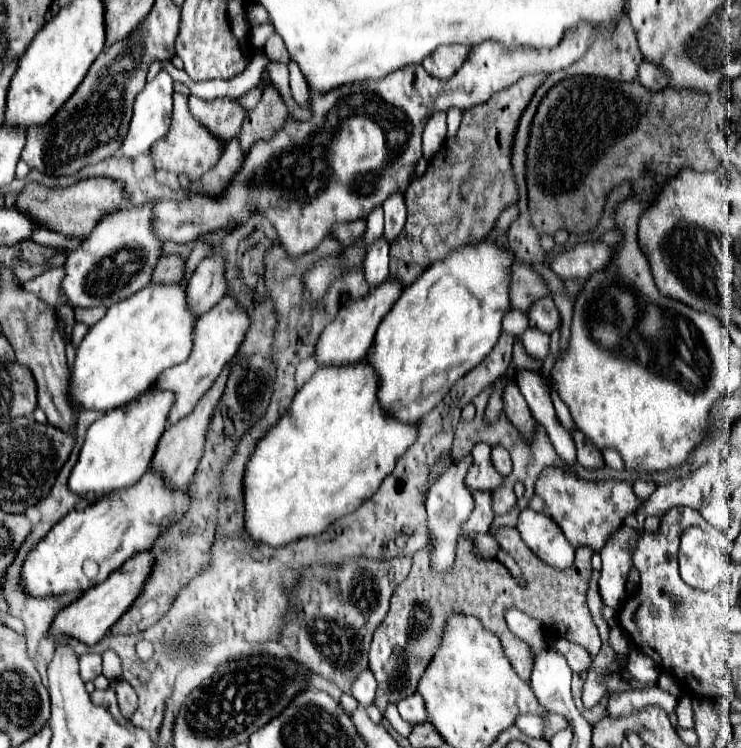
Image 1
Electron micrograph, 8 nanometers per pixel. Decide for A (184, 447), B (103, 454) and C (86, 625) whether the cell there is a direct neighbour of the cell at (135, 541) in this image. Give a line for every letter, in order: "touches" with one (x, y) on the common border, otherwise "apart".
A: touches (165, 481)
B: touches (117, 489)
C: touches (116, 570)

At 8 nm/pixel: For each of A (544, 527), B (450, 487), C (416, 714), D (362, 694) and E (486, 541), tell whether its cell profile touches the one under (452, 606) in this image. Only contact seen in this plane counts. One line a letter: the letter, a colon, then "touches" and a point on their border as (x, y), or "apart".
A: touches (537, 555)
B: touches (453, 559)
C: touches (405, 697)
D: touches (376, 683)
E: touches (477, 553)

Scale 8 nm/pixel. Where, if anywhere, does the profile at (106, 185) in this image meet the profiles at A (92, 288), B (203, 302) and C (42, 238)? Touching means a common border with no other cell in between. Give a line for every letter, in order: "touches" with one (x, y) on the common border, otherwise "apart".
A: touches (102, 218)
B: apart
C: touches (60, 233)

